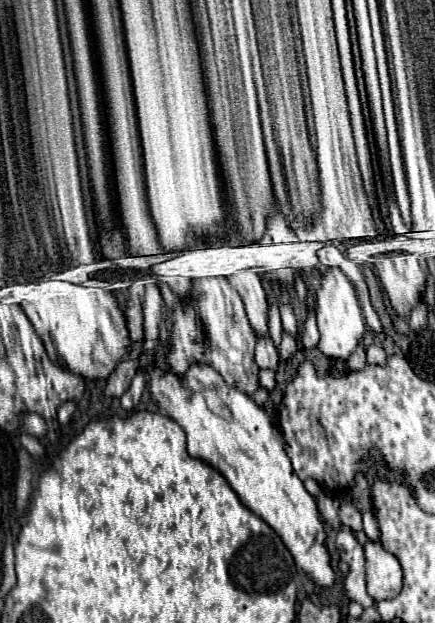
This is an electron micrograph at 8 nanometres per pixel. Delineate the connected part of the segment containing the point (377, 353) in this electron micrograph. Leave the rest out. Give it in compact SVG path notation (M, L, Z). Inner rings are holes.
M372 344L372 346L368 346L366 354L368 354L368 358L366 358L368 364L378 364L378 366L384 366L386 364L386 354L384 354L384 348L382 346Z

